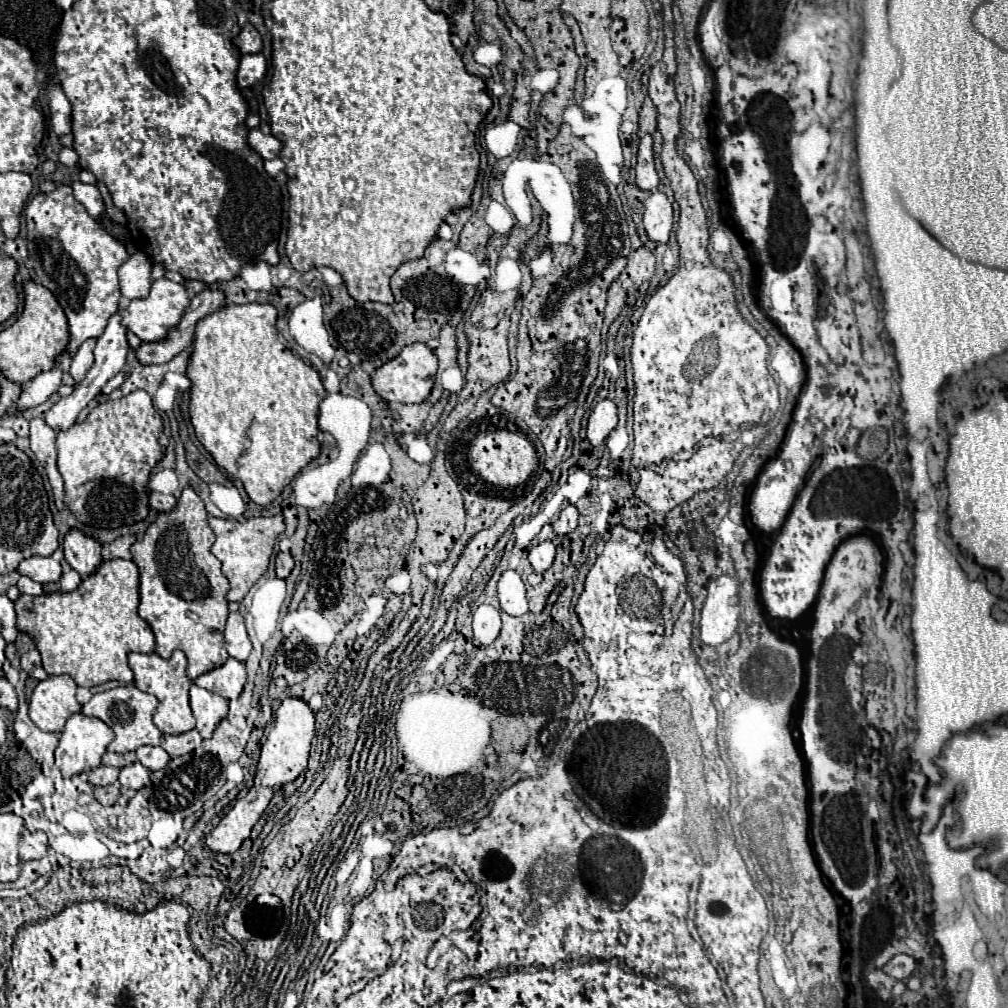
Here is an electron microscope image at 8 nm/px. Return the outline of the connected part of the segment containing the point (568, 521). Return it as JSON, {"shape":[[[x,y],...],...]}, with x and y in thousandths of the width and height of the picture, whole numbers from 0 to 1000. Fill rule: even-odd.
{"shape":[[[563,501],[557,507],[555,515],[549,519],[549,525],[553,531],[561,531],[561,529],[566,529],[570,523],[572,523],[572,505],[568,501]]]}

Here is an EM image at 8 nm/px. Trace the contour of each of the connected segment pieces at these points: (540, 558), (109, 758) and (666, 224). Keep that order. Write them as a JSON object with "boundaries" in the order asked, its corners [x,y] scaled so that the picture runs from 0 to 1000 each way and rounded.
{"boundaries":[[[[547,537],[535,539],[535,541],[529,543],[527,549],[525,549],[527,563],[529,563],[533,568],[543,566],[543,564],[549,561],[549,555],[551,555],[551,541],[549,541]]],[[[104,747],[102,749],[102,759],[110,759],[110,761],[126,761],[130,757],[134,757],[136,751],[134,747]]],[[[650,189],[640,197],[638,223],[646,239],[664,239],[664,231],[668,225],[668,205],[656,189]]]]}

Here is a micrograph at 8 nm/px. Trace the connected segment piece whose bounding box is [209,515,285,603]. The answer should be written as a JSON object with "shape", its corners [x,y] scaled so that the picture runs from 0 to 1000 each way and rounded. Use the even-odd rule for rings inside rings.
{"shape":[[[279,511],[271,513],[251,513],[247,517],[233,517],[233,515],[213,515],[207,513],[207,523],[213,529],[213,539],[209,543],[209,549],[219,557],[221,570],[227,574],[227,596],[239,596],[243,588],[249,584],[249,580],[265,566],[267,555],[271,549],[273,535],[283,527],[283,519]]]}

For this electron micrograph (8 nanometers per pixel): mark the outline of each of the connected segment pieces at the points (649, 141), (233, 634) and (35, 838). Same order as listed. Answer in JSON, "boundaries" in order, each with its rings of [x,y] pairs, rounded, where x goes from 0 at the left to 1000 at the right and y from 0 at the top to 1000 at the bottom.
{"boundaries":[[[[638,134],[632,152],[632,186],[638,189],[650,189],[654,184],[654,174],[648,162],[648,136]]],[[[235,606],[227,608],[225,620],[223,620],[223,644],[231,654],[235,654],[239,658],[245,656],[247,646],[249,646],[249,636],[243,626],[241,612]]],[[[27,822],[23,824],[23,832],[21,832],[21,840],[19,840],[19,848],[23,854],[29,852],[41,852],[47,846],[47,828],[43,824],[37,826],[29,826]]]]}

